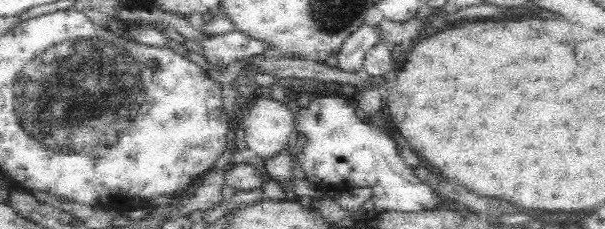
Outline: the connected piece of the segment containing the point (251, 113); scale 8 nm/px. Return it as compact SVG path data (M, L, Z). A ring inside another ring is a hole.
M255 94L253 103L244 109L243 117L241 129L245 132L248 153L254 153L263 160L281 153L287 147L291 134L295 133L294 114L287 108L286 101L265 99Z

